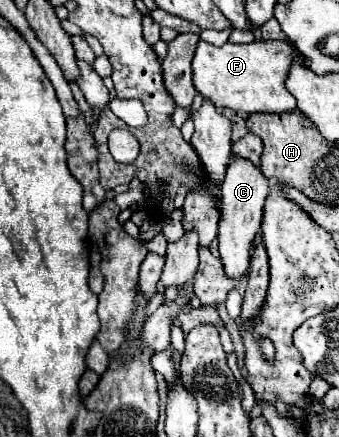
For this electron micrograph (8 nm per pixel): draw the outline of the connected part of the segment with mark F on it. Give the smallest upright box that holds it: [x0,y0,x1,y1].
[193,41,305,113]

